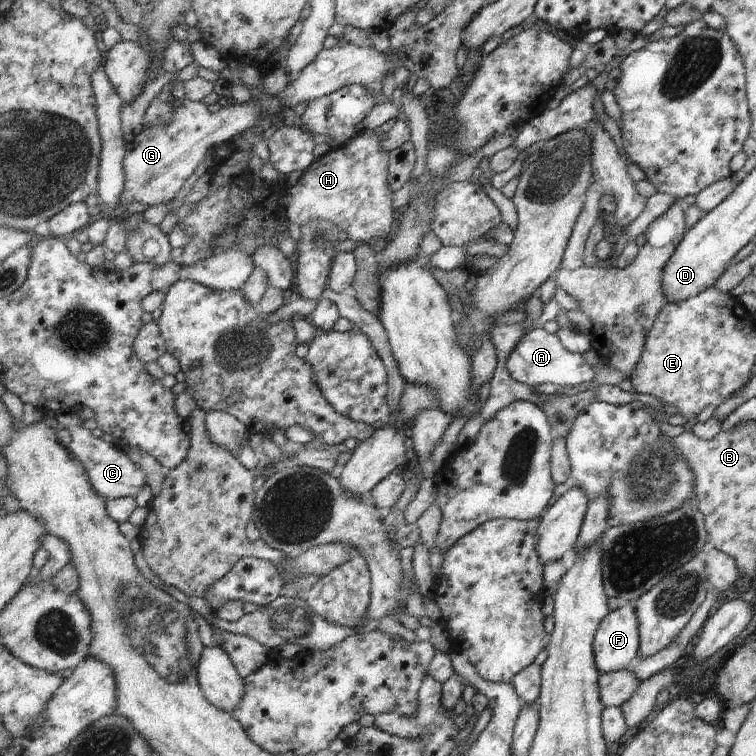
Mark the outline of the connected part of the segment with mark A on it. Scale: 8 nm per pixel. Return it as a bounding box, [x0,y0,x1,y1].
[507,327,595,388]

